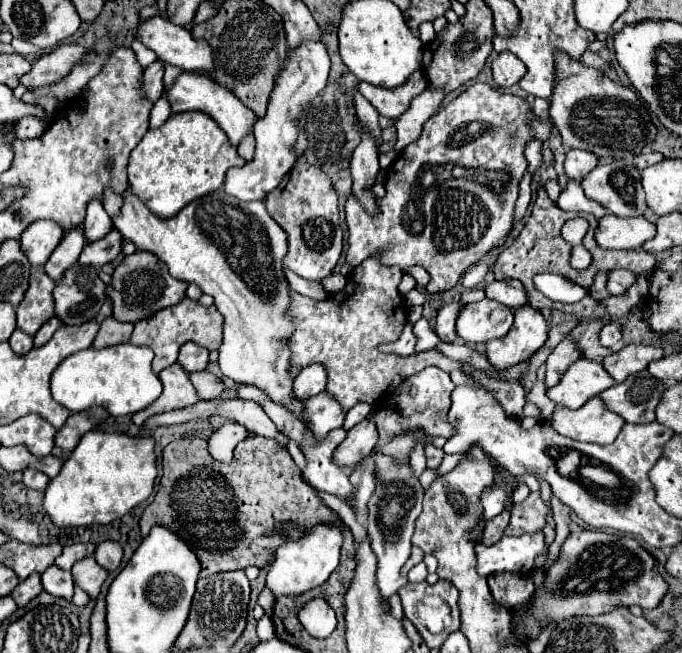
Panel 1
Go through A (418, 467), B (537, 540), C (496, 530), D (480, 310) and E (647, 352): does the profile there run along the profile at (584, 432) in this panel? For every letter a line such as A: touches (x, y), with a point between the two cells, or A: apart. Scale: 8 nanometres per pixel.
A: apart
B: apart
C: apart
D: apart
E: apart

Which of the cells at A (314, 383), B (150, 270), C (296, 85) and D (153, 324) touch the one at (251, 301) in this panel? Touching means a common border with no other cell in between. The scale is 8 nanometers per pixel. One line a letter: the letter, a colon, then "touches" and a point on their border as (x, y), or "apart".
A: touches (294, 394)
B: touches (164, 265)
C: touches (238, 198)
D: touches (222, 324)

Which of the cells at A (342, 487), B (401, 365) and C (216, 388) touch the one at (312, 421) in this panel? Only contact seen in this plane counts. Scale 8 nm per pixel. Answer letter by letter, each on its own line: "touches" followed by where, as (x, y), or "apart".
A: touches (324, 438)
B: touches (336, 400)
C: apart

